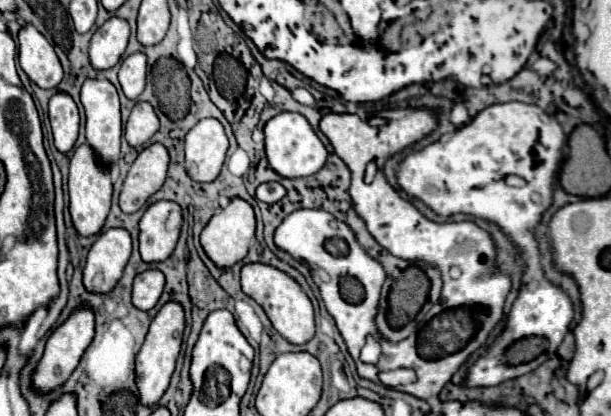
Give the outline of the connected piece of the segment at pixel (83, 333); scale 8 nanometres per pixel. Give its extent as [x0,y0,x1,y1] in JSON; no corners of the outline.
[33,305,95,393]

